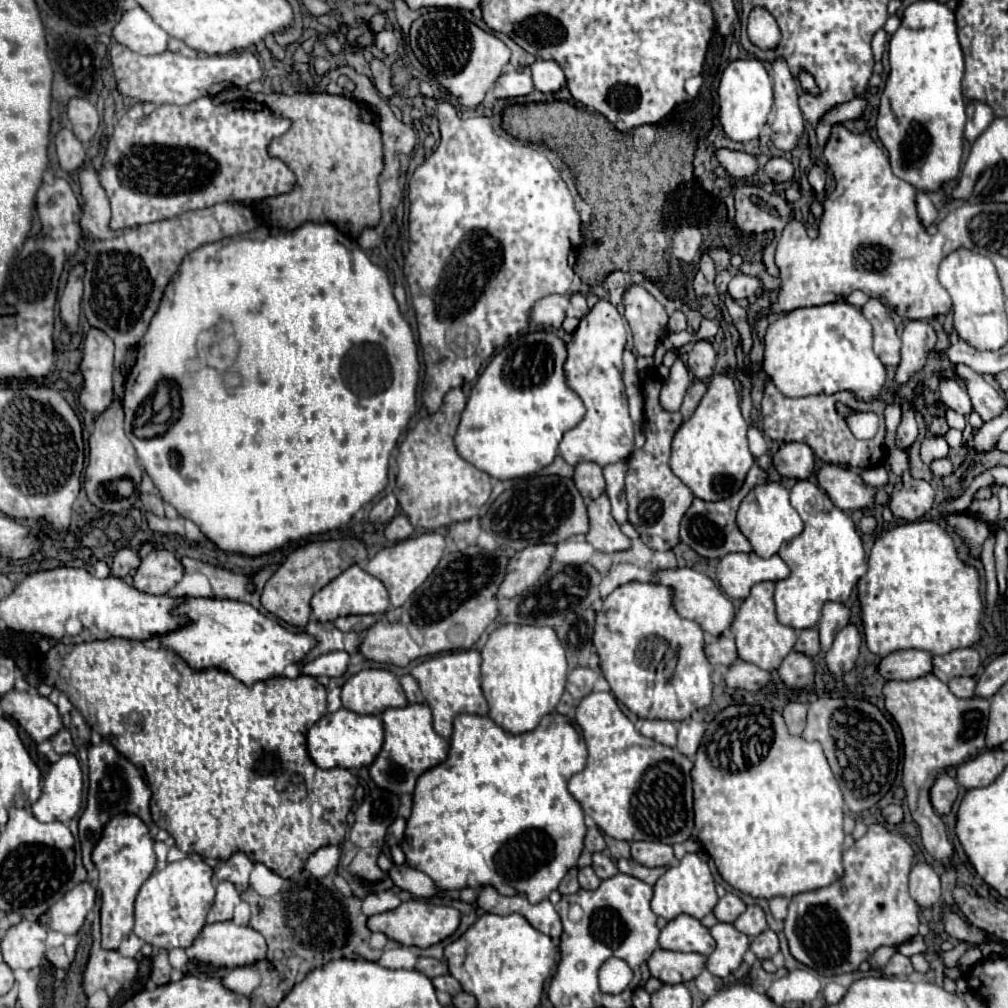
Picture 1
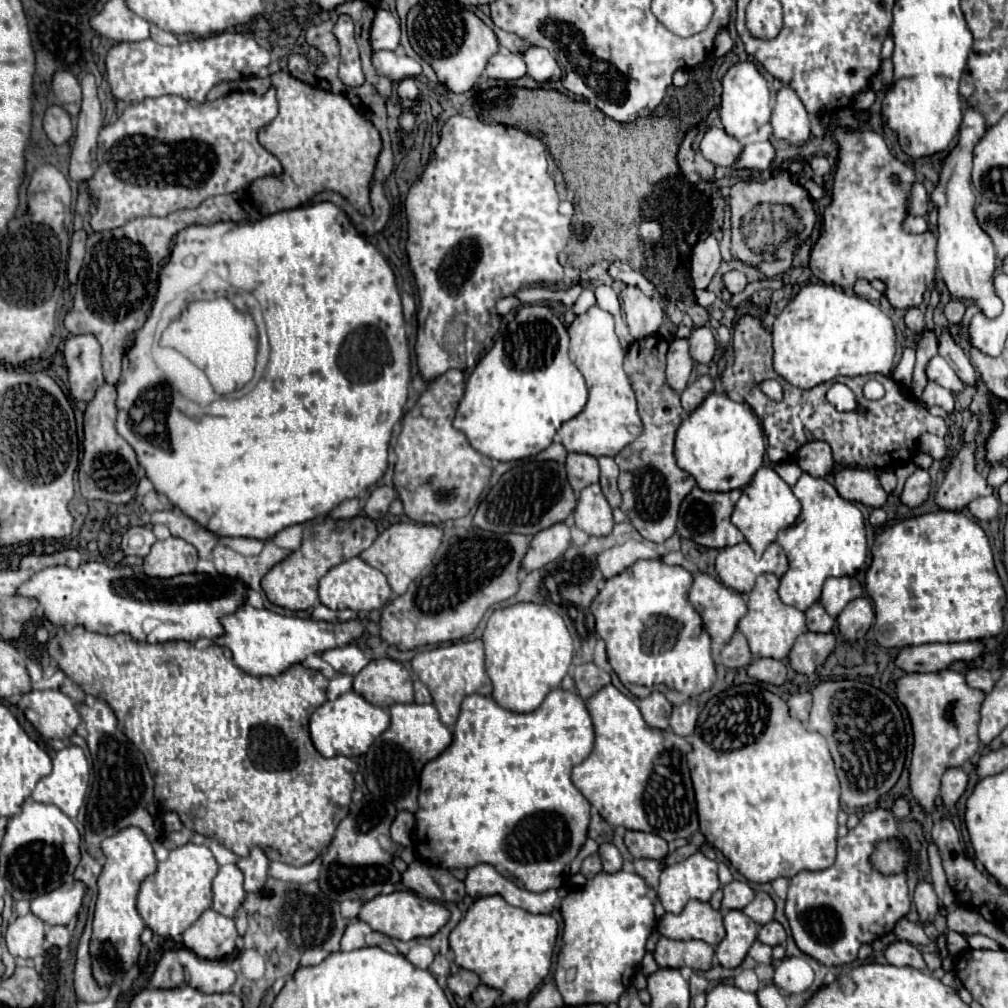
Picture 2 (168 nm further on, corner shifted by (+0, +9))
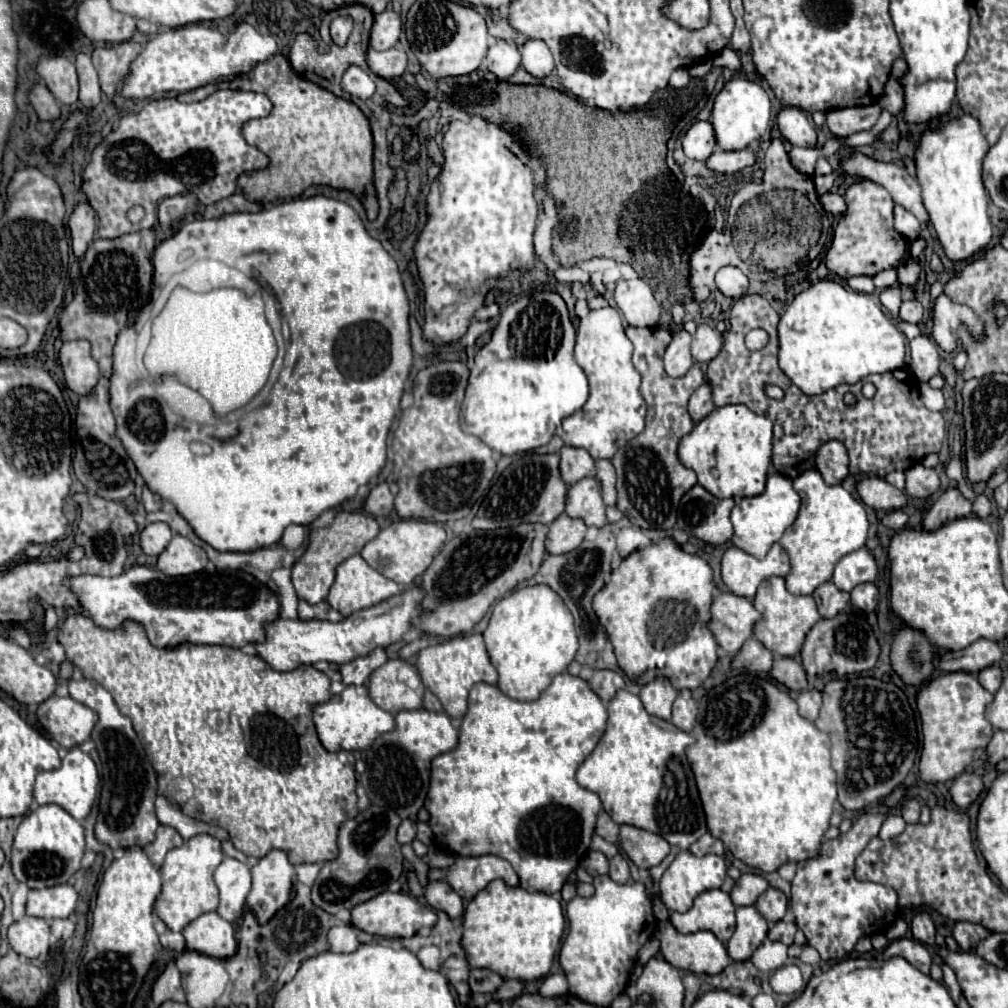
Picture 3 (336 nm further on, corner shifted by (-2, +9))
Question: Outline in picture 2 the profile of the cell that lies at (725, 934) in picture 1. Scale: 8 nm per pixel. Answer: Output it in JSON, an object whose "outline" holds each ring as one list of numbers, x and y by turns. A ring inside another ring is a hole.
{"outline":[[728,911,724,913,724,929,726,937,716,945,716,959,722,967,734,969,744,961,750,945,756,939,758,927,742,911]]}

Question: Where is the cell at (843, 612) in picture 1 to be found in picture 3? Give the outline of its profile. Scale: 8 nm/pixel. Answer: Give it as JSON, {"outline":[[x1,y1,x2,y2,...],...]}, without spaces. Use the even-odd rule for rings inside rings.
{"outline":[[862,547,858,551,852,551,850,555,844,555,836,569,832,581,842,591,852,591,858,583,874,581,878,575,878,567,874,561,874,555,868,547]]}

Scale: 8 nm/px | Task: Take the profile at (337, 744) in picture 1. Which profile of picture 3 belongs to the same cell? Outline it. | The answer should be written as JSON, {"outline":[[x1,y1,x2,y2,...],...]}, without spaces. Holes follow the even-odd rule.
{"outline":[[348,685,340,695,314,707,314,725,322,745,328,751,340,751,340,749,358,751,358,749,368,749,378,735,392,731,394,717,388,711,380,709,376,703,372,703,366,685,360,687]]}

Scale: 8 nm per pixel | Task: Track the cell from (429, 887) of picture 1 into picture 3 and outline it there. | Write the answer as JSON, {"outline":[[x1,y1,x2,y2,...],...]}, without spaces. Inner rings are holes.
{"outline":[[430,881,426,887,426,901,430,907,434,907,436,911,444,911,450,919,456,919,462,915,464,905,462,899,452,891,452,887,448,883,442,881],[458,909,458,913,456,913]]}

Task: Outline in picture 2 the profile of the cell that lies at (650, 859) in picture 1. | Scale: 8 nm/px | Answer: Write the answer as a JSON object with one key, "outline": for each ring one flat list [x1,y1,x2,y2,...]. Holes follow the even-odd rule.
{"outline":[[626,831,624,835,624,843,628,847,628,851,640,859,662,859,668,853,668,843,652,833,642,833,642,831]]}

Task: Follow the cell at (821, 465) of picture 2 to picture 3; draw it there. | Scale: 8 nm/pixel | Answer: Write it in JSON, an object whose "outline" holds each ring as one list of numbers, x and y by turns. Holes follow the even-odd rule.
{"outline":[[838,441,824,443,816,453,816,467,822,473,824,481,838,485,848,477,848,451]]}

